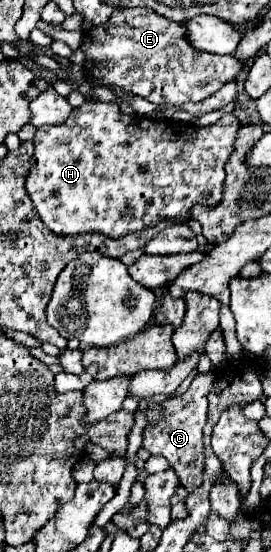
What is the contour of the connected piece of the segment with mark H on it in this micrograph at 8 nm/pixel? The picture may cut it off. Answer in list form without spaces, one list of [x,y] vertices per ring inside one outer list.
[[[85,100],[79,108],[75,108],[71,112],[71,116],[59,124],[59,126],[43,126],[35,132],[33,144],[35,144],[35,152],[31,156],[31,168],[29,174],[25,178],[25,188],[29,198],[35,204],[35,210],[39,212],[41,220],[47,224],[47,228],[51,228],[55,234],[87,234],[87,232],[103,232],[109,238],[121,238],[129,232],[137,232],[137,230],[145,230],[155,226],[159,220],[175,220],[175,222],[187,222],[189,220],[189,212],[195,204],[203,204],[203,206],[215,206],[221,200],[221,186],[225,180],[225,162],[229,160],[231,152],[233,152],[233,142],[237,136],[237,130],[241,128],[239,120],[235,118],[235,114],[225,114],[217,124],[213,126],[205,126],[205,128],[195,128],[191,124],[183,124],[183,122],[175,122],[175,120],[153,120],[147,116],[137,116],[137,114],[121,114],[119,106],[113,102],[89,102]]]

